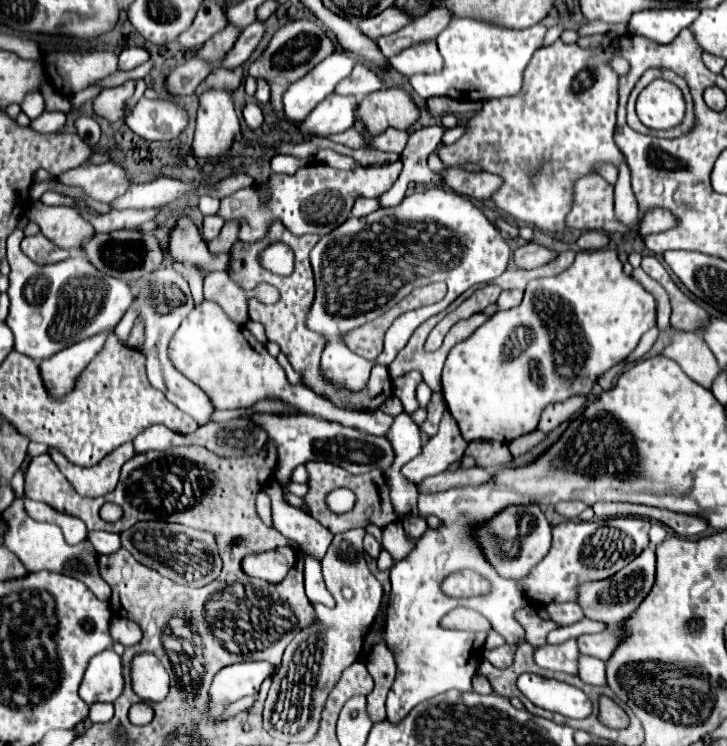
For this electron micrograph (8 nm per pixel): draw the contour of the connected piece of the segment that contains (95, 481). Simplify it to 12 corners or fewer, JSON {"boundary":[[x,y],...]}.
{"boundary":[[118,446],[92,468],[80,468],[58,450],[48,452],[80,496],[104,496],[134,456]]}

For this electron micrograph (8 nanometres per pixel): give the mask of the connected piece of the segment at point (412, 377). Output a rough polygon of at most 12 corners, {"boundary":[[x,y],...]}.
{"boundary":[[418,370],[392,380],[394,394],[404,411],[412,413],[420,404],[416,386],[422,382]]}

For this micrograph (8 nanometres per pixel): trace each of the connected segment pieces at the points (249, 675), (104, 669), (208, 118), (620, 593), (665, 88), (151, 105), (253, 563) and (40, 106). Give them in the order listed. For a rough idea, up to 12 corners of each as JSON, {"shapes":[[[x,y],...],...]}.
{"shapes":[[[268,662],[222,668],[208,690],[218,717],[236,700],[258,694]],[[108,648],[90,660],[78,694],[86,704],[114,702],[124,678]],[[232,94],[200,98],[192,152],[226,156],[242,132]],[[648,546],[616,576],[584,582],[584,618],[622,622],[654,584]],[[654,80],[636,112],[648,128],[672,128],[684,118],[682,92]],[[140,98],[126,116],[146,140],[172,140],[188,112],[168,100]],[[290,546],[248,556],[248,576],[278,584],[296,564]],[[28,94],[22,112],[30,120],[44,112],[42,94]]]}

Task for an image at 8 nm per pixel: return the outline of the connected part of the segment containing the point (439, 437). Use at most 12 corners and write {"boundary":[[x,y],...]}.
{"boundary":[[446,410],[440,430],[402,466],[418,484],[464,456],[468,442]]}

